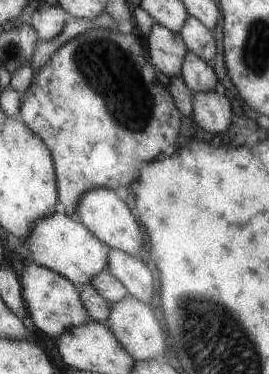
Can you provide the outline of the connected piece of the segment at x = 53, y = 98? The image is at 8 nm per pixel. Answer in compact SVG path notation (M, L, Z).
M93 28L75 36L59 48L43 68L39 78L31 82L23 95L18 117L49 146L58 177L58 192L65 214L75 216L79 202L87 192L105 186L119 188L133 180L135 164L141 160L167 158L175 152L175 134L179 131L179 112L169 104L168 86L157 84L155 70L147 62L141 42L133 34Z

